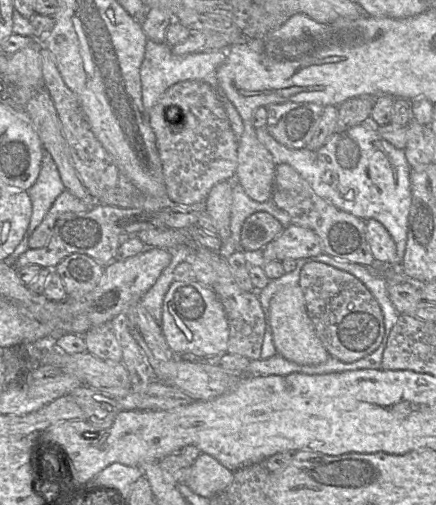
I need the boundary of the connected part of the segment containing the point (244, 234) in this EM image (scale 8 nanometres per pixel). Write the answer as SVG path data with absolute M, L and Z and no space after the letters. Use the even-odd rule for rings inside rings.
M266 212L254 213L242 225L239 251L245 254L260 251L283 230L283 225L271 214Z

